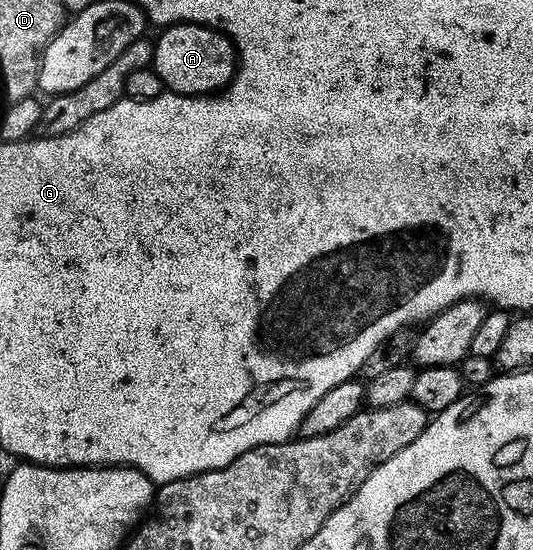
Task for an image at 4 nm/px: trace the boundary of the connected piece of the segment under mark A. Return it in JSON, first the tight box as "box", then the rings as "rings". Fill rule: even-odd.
{"box":[153,21,237,97],"rings":[[[185,21],[177,25],[166,26],[159,38],[154,38],[155,59],[153,67],[157,75],[161,75],[164,86],[170,92],[180,93],[186,97],[202,97],[218,93],[227,88],[231,78],[235,76],[237,54],[235,45],[230,37],[222,29],[212,29],[209,25],[194,25],[191,21]]]}

